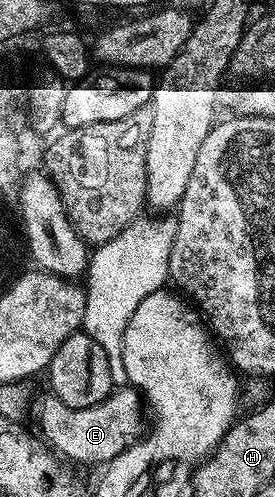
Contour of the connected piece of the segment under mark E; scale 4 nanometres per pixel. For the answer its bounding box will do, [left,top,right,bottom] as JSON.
[35,386,147,466]

